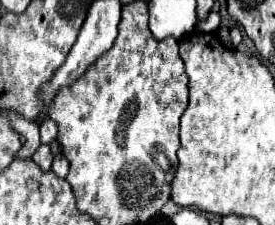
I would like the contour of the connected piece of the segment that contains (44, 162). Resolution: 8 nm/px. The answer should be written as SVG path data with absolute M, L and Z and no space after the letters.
M41 144L35 154L33 154L33 160L43 168L43 170L49 170L51 168L51 162L53 162L53 154L51 154L51 146L47 144Z

